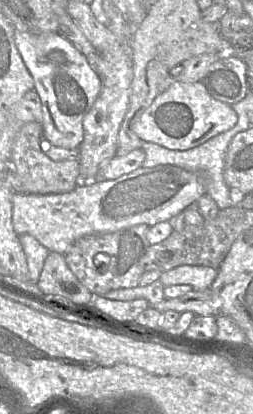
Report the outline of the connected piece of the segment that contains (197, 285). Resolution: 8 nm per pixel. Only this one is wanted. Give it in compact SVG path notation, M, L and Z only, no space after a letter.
M181 265L162 272L159 280L164 287L191 285L193 290L211 287L218 275L218 269L201 265Z

